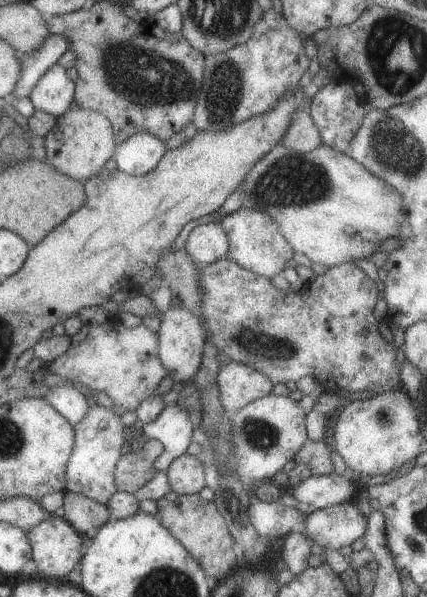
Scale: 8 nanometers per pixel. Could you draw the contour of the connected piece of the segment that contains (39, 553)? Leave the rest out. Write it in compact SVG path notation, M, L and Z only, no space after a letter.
M53 515L28 534L33 544L33 560L46 578L66 578L82 564L86 537L63 517Z

